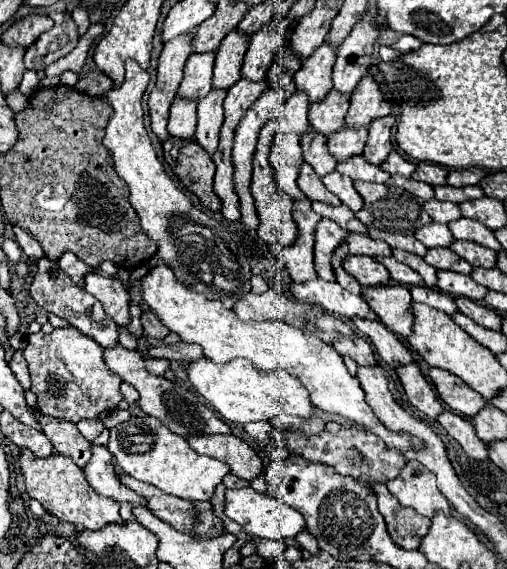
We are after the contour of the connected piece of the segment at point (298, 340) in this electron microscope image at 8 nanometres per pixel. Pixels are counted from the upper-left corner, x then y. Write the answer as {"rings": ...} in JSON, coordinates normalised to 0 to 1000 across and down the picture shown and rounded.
{"rings":[[[327,464],[304,467],[276,492],[276,499],[280,499],[280,524],[308,548],[316,566],[339,583],[347,583],[363,601],[394,605],[402,626],[414,629],[418,636],[446,640],[462,629],[489,629],[509,650],[564,650],[596,671],[623,717],[675,731],[686,742],[710,745],[714,752],[738,759],[765,784],[777,784],[793,798],[809,787],[828,784],[828,773],[813,773],[793,759],[769,759],[757,752],[757,745],[750,745],[738,721],[726,714],[706,668],[686,657],[675,626],[623,591],[607,591],[592,576],[568,573],[564,566],[552,562],[477,566],[469,562],[462,545],[442,541],[442,534],[434,531],[410,531],[402,517],[383,513],[379,506],[347,492],[339,471],[331,471]]]}

